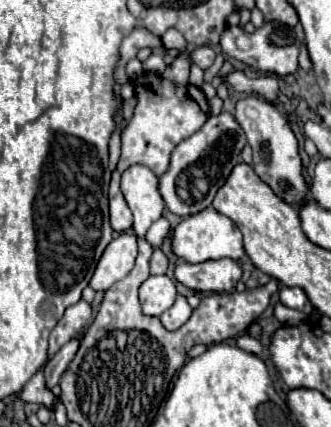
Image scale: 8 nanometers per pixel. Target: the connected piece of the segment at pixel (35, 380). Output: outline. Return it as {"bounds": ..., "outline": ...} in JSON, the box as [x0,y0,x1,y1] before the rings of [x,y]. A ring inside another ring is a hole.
{"bounds":[17,373,55,409],"outline":[[[35,373],[31,377],[31,381],[23,387],[23,391],[17,395],[23,403],[41,403],[45,407],[51,409],[53,401],[55,401],[55,395],[51,389],[47,389],[45,385],[45,375],[43,373]]]}

